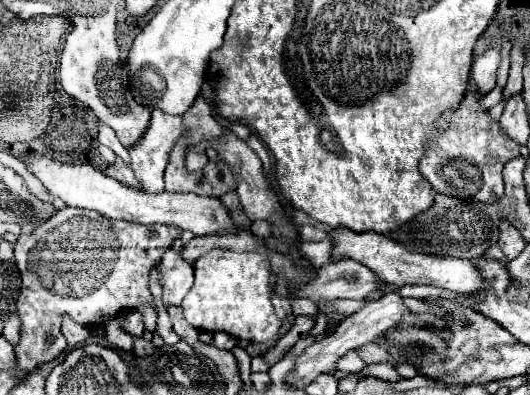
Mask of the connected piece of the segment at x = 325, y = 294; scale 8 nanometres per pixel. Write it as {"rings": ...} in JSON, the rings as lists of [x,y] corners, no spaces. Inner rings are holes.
{"rings":[[[347,259],[339,263],[327,263],[317,271],[317,279],[295,291],[295,297],[307,297],[311,301],[331,299],[363,299],[367,297],[381,279],[361,265],[359,261]]]}

